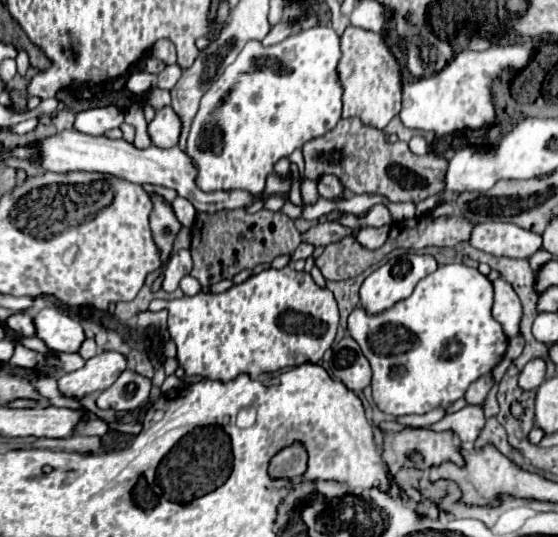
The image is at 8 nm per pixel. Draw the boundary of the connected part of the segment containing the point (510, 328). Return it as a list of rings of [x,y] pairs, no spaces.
[[[502,277],[494,281],[494,305],[492,305],[492,317],[502,325],[504,333],[508,337],[518,335],[520,319],[522,319],[522,305],[512,289],[510,283],[506,283]]]

